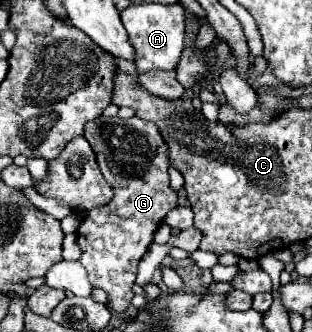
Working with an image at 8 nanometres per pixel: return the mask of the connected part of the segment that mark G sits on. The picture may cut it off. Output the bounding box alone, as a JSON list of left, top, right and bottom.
[76,117,176,313]

